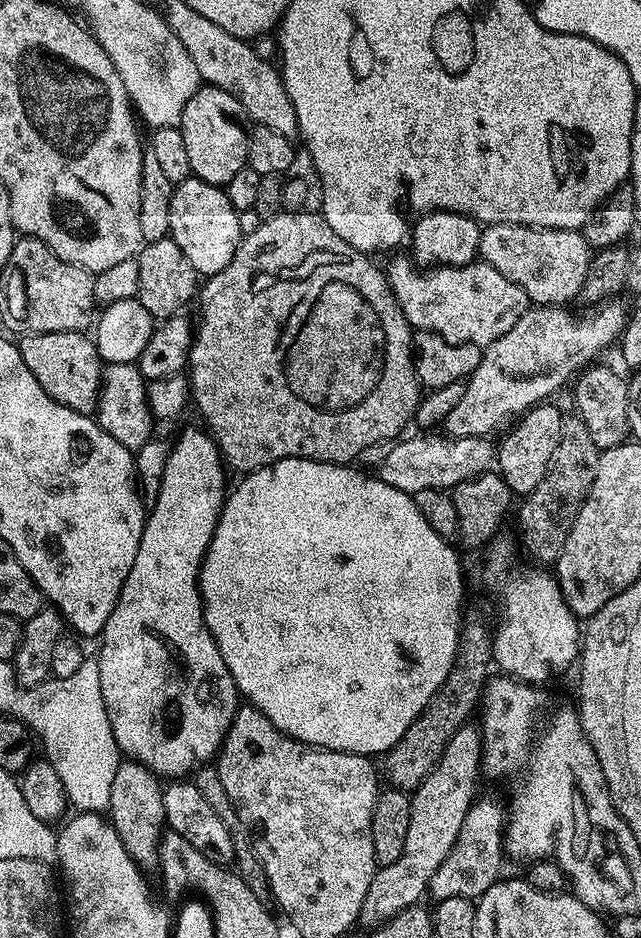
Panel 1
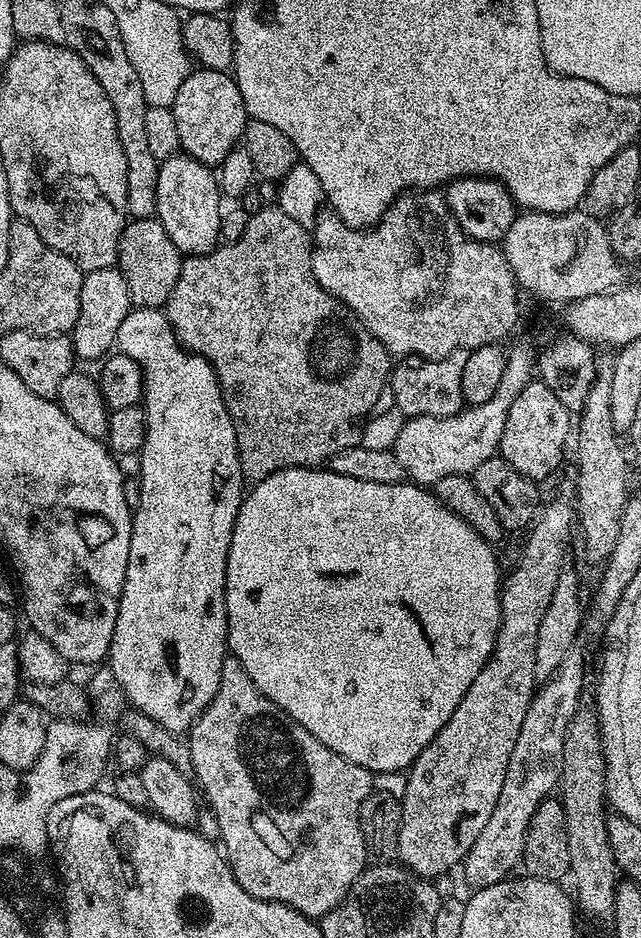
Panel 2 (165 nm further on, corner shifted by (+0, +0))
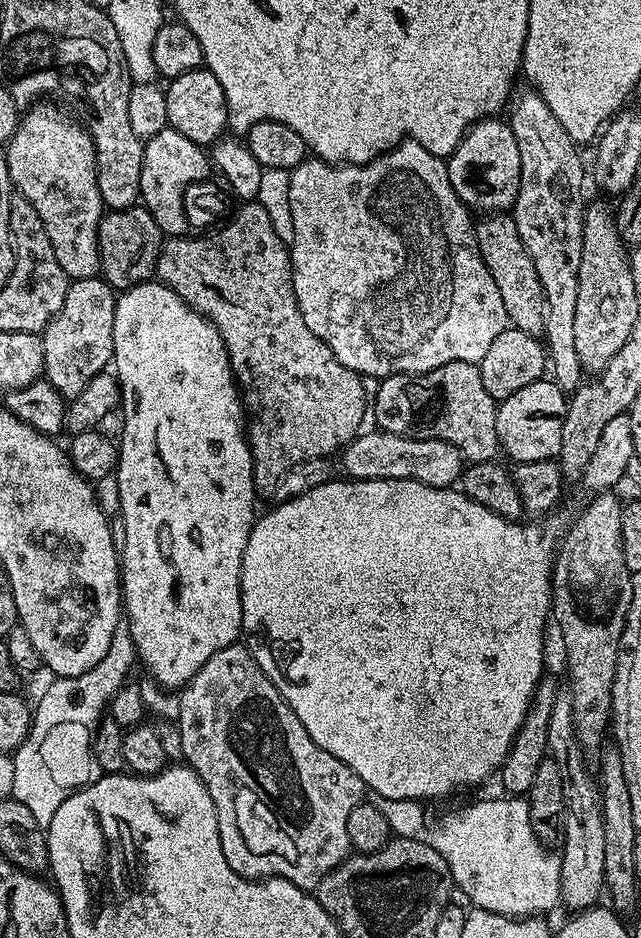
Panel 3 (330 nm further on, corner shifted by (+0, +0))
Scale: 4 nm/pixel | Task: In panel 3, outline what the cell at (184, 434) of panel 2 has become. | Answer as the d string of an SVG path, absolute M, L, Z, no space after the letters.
M149 282L146 284L136 284L133 288L123 289L117 295L116 309L114 310L114 350L112 351L112 364L114 365L114 375L116 381L120 383L120 398L122 401L122 413L124 412L124 433L118 437L119 456L114 471L114 479L116 478L116 488L120 491L120 508L118 514L122 518L122 523L126 530L126 546L119 551L120 554L120 583L122 585L122 608L126 613L126 619L129 626L129 632L133 638L133 645L136 648L136 655L139 663L144 663L144 668L161 684L164 688L172 688L168 690L180 690L184 685L190 682L190 678L194 678L194 674L198 674L198 670L202 666L206 666L206 658L210 658L210 654L214 654L218 650L222 650L226 646L237 643L241 639L242 629L240 627L240 575L242 574L242 554L246 550L246 542L250 538L250 530L258 519L258 511L256 512L256 503L258 497L256 495L256 487L254 486L254 474L252 473L252 451L248 445L246 435L245 416L246 409L242 403L242 397L236 382L236 377L232 374L230 366L230 358L226 346L222 342L222 338L218 334L218 330L206 319L202 314L195 312L190 306L186 306L186 302L182 302L182 298L178 298L178 294L174 294L174 290L170 290L165 284L159 282Z

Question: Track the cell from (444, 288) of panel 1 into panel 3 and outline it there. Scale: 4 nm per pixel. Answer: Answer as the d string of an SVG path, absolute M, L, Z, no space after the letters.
M403 140L398 147L365 164L331 164L319 158L304 159L290 172L290 214L294 217L294 238L290 242L292 289L298 310L302 310L306 326L310 326L310 330L314 330L314 334L326 342L326 346L330 346L334 358L338 358L338 362L350 370L360 373L361 377L383 378L399 372L429 372L438 366L446 366L446 362L479 364L482 358L486 358L486 350L490 350L494 338L498 338L498 334L509 327L502 294L498 294L498 286L494 286L494 278L490 278L490 270L486 270L486 262L482 262L476 245L473 217L458 194L454 194L454 186L450 186L445 157L430 154L430 150L426 150L426 146L417 140Z

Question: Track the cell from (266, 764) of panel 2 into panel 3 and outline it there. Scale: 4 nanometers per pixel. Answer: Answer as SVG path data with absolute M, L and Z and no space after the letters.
M237 642L210 654L210 658L206 658L206 666L202 666L198 674L194 674L194 678L190 678L190 682L184 685L179 693L178 752L188 767L196 771L198 778L202 778L206 790L210 790L210 798L214 798L214 810L218 814L218 838L222 842L222 854L226 854L230 870L234 870L239 876L249 878L289 880L294 882L294 886L312 890L322 882L325 874L339 868L348 859L350 845L346 834L346 818L350 818L350 810L354 810L354 806L358 806L365 799L366 789L358 774L350 770L350 766L338 762L334 754L326 754L326 750L322 750L322 746L318 746L318 742L314 742L314 738L306 734L306 726L302 726L298 714L294 714L292 707L284 701L274 682L266 678L266 674L258 666L255 655L242 645L243 643Z

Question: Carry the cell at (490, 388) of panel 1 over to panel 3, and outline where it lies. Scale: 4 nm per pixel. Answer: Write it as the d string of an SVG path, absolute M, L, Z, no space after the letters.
M379 430L365 431L342 449L344 468L353 480L417 480L426 486L452 488L466 467L461 452L441 440L419 440Z

